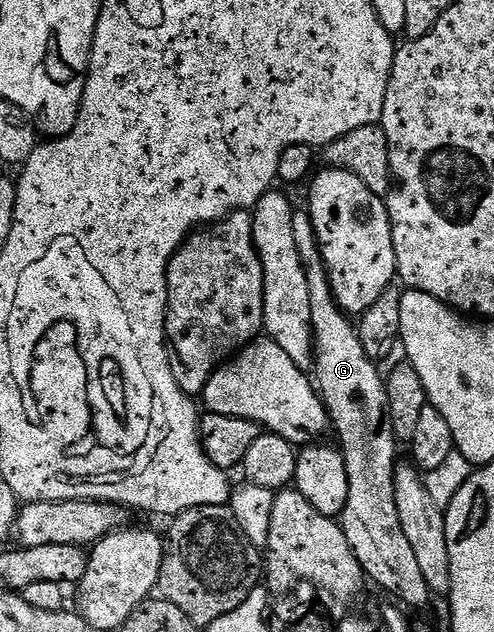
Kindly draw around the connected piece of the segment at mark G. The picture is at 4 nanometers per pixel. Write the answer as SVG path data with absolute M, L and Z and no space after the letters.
M301 209L293 216L295 225L295 245L299 249L299 257L307 273L307 293L311 293L311 325L313 326L313 345L315 348L315 386L321 401L329 413L332 430L337 430L336 442L345 457L347 469L347 501L339 522L347 537L347 545L355 553L359 565L365 570L366 580L378 583L389 595L398 599L398 604L406 603L409 607L425 607L431 600L431 592L419 569L418 559L407 541L399 523L398 506L395 505L395 469L399 462L397 450L399 444L395 437L395 429L391 425L391 409L387 405L387 389L378 364L367 357L367 349L363 349L363 341L359 339L357 323L341 310L333 289L329 284L329 275L325 272L325 262L321 259L321 250L317 244L317 234L313 228L313 219L308 210Z

